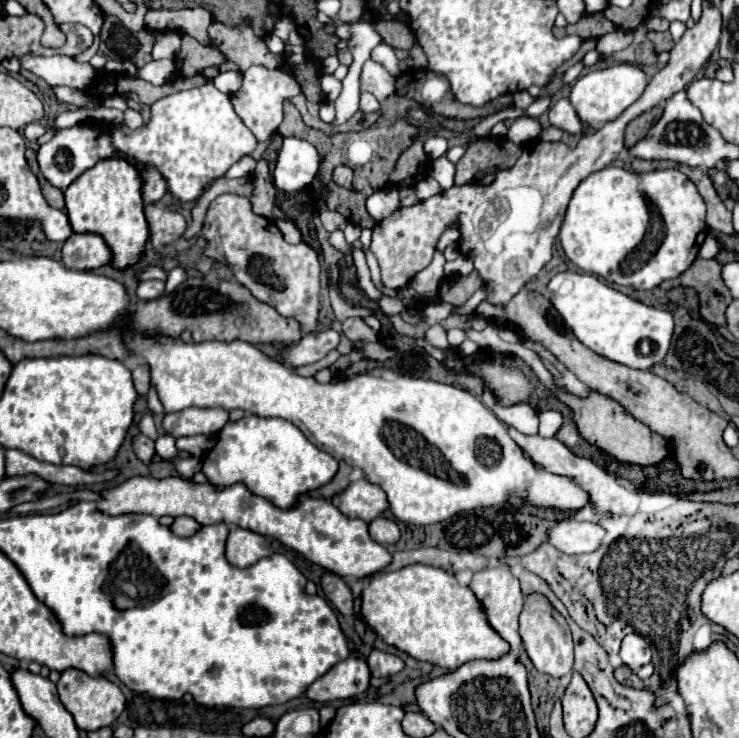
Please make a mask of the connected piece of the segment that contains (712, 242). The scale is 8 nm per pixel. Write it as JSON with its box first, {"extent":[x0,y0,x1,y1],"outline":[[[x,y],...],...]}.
{"extent":[700,233,722,259],"outline":[[[708,233],[706,239],[704,239],[704,243],[702,243],[702,247],[700,247],[700,257],[704,257],[704,259],[712,259],[712,257],[716,257],[716,255],[720,253],[720,249],[722,249],[720,239],[718,239],[716,235]]]}

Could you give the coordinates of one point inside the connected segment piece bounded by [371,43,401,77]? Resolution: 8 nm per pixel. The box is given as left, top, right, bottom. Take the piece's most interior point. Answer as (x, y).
(384, 54)

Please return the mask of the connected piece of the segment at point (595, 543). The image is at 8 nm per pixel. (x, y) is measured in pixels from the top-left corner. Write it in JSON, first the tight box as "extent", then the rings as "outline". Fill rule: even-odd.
{"extent":[550,519,606,553],"outline":[[[566,519],[560,521],[550,531],[550,545],[560,549],[562,553],[592,553],[600,549],[606,529],[596,521],[576,521]]]}

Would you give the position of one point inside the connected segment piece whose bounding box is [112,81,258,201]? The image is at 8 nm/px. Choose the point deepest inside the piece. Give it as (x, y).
(194, 136)

